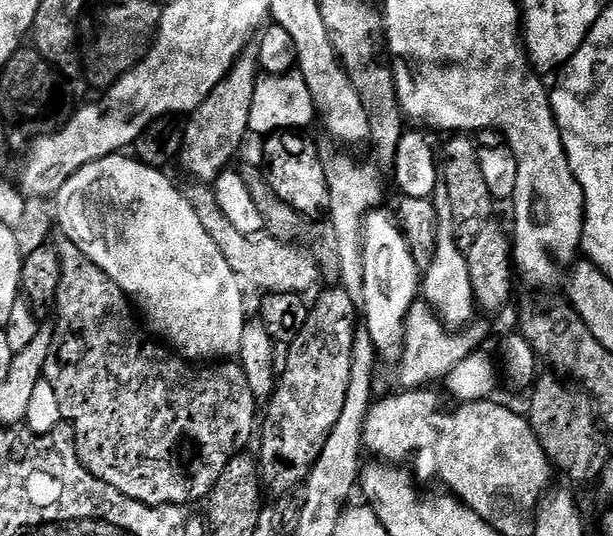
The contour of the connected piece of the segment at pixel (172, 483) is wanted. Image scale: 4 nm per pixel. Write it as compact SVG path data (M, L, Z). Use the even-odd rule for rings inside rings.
M61 240L59 244L58 252L60 254L60 266L62 267L62 279L58 285L58 295L56 296L55 312L58 316L55 318L57 321L56 325L54 324L54 336L50 355L46 359L43 380L48 381L50 387L54 387L54 395L58 395L60 416L72 427L72 434L76 436L76 450L80 456L80 461L86 467L86 471L90 471L90 475L94 475L102 483L114 487L114 491L118 491L135 501L141 501L144 505L180 503L183 502L182 499L187 493L192 497L207 498L212 491L212 484L220 478L221 466L219 464L211 465L208 461L199 461L196 457L176 456L179 455L180 448L183 445L190 444L191 441L208 441L208 445L212 449L222 448L224 441L241 441L244 445L248 445L252 441L253 444L252 413L248 409L252 409L258 404L258 398L256 392L250 387L248 376L244 374L244 370L239 364L216 363L211 367L197 367L193 362L177 355L171 348L165 347L155 340L152 340L153 342L144 341L144 333L140 330L141 322L139 320L136 322L132 318L134 309L130 304L130 298L118 287L118 283L110 280L106 271L97 267L89 257L82 255L82 251L78 251L78 247L74 247L74 243Z

